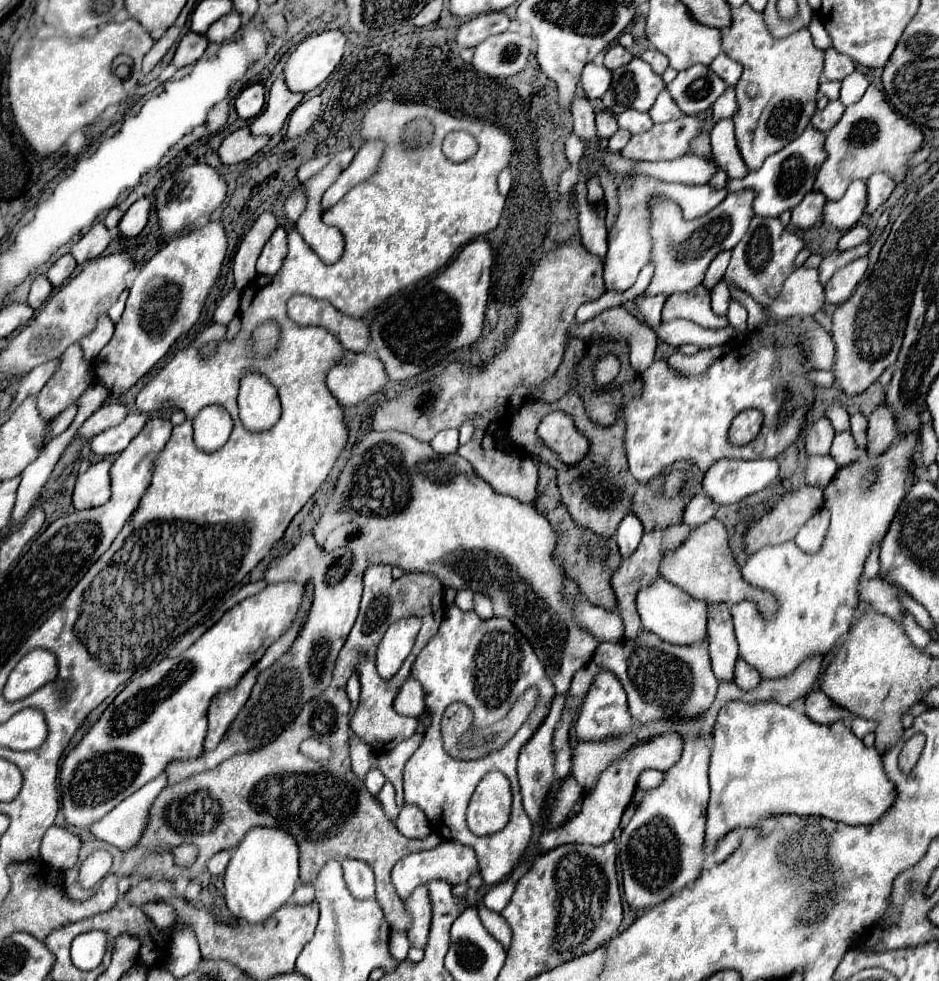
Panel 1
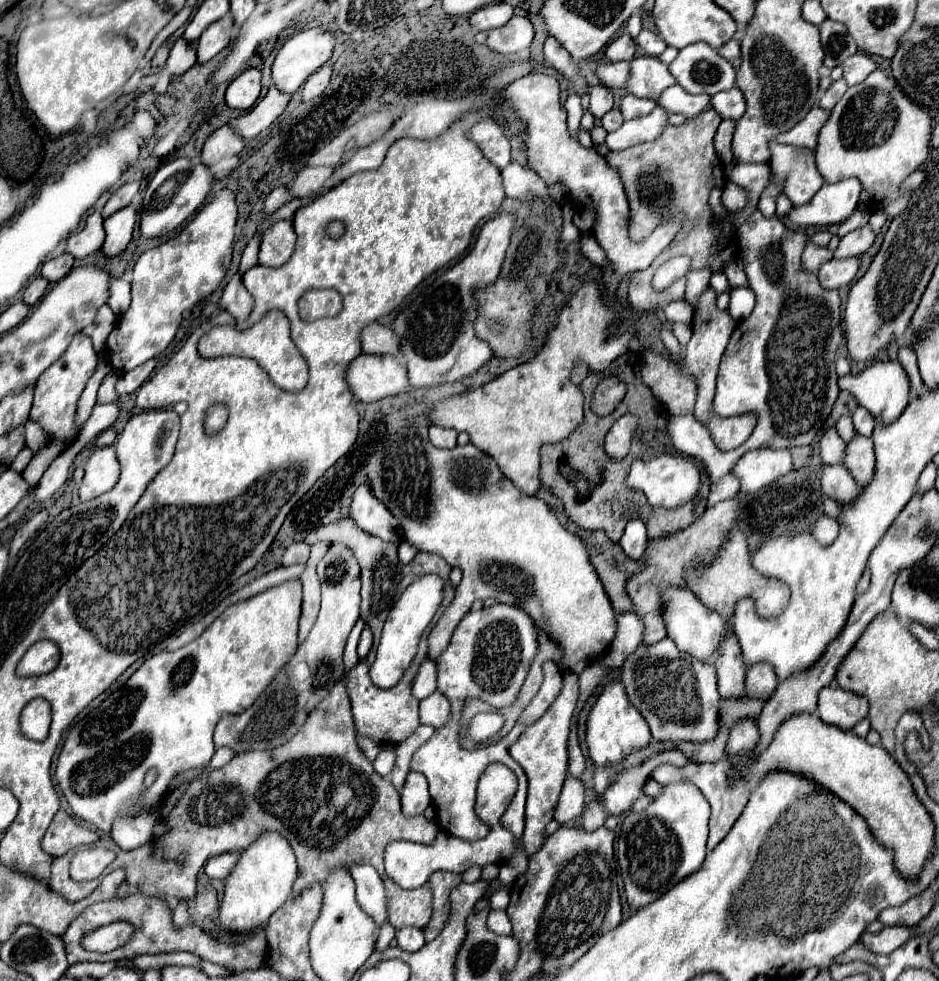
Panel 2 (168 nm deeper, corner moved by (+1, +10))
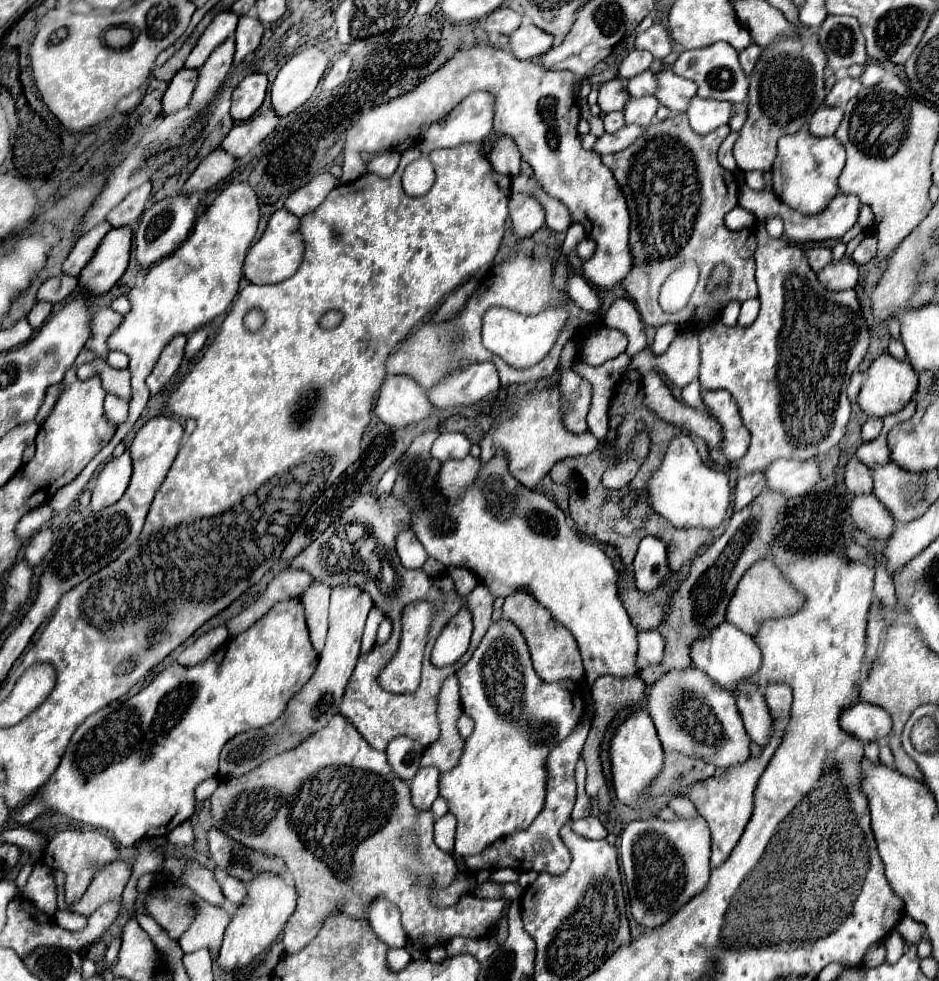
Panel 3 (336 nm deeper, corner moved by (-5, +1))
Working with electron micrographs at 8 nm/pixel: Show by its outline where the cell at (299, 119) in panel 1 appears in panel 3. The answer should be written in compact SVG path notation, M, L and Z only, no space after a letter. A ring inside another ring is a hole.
M342 57L342 59L338 59L332 67L330 67L330 71L324 75L324 81L322 81L322 91L332 91L334 87L338 87L344 79L346 79L346 73L348 73L348 69L350 69L350 57Z

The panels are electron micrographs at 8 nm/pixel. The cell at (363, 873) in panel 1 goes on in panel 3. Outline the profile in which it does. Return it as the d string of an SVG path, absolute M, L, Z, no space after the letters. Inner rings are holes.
M376 897L368 907L368 921L374 929L376 937L390 947L404 947L408 937L400 923L400 911L394 903L386 901L384 897Z

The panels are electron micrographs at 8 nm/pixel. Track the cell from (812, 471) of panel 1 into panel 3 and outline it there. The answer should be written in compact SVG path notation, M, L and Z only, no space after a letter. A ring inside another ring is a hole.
M854 495L848 513L858 529L874 539L890 539L894 531L894 519L890 511L876 501L874 495Z

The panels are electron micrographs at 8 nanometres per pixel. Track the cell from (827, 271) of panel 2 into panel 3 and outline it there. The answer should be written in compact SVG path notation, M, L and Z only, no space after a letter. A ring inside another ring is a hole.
M850 259L834 261L818 273L818 281L830 291L854 289L858 283L858 267Z

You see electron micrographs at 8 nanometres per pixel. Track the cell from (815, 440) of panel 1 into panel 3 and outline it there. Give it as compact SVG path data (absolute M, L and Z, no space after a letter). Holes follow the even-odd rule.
M850 457L844 465L844 483L850 493L870 493L872 491L872 479L870 469L856 461L856 457Z

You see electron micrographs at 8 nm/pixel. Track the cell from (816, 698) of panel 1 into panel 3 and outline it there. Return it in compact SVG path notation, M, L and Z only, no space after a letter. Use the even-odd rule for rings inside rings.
M852 703L848 705L840 715L840 727L854 735L856 739L868 743L868 741L880 741L890 733L892 719L888 713L876 705L870 703Z

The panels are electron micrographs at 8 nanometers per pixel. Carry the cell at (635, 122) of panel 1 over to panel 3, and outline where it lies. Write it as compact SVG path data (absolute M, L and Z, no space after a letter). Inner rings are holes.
M640 97L640 99L630 99L628 105L624 107L624 115L626 115L626 123L632 125L644 125L648 127L654 121L658 109L658 101L656 97Z

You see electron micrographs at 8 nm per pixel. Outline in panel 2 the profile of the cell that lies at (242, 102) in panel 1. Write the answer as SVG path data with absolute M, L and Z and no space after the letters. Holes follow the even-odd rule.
M248 68L226 88L226 104L236 110L248 110L260 96L260 70Z

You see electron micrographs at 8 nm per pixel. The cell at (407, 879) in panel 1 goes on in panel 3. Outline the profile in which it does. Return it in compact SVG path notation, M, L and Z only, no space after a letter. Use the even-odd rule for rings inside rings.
M586 709L580 723L572 729L572 733L558 747L554 747L548 753L548 759L546 759L546 771L548 771L546 801L544 801L542 811L538 813L538 817L532 821L532 825L526 831L498 839L488 849L484 849L480 855L464 859L464 857L454 853L454 859L462 861L468 867L468 871L472 871L472 873L476 873L480 869L492 871L492 869L502 869L502 867L510 867L510 869L516 869L516 871L538 871L538 873L548 871L552 875L564 873L570 865L570 853L564 847L564 843L560 841L560 829L570 819L570 813L572 813L572 807L574 807L574 797L576 797L574 765L580 759L580 751L582 751L582 745L588 737L588 731L590 731L590 715L588 715L588 709Z

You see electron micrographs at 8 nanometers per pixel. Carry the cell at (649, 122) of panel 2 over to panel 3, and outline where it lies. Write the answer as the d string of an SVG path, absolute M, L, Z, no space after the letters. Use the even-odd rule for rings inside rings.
M626 125L626 127L620 129L618 133L612 133L612 135L610 135L610 133L604 133L604 135L598 139L594 151L600 153L600 155L624 151L624 149L628 149L638 137L642 137L644 131L646 131L646 129L640 127L640 125Z

